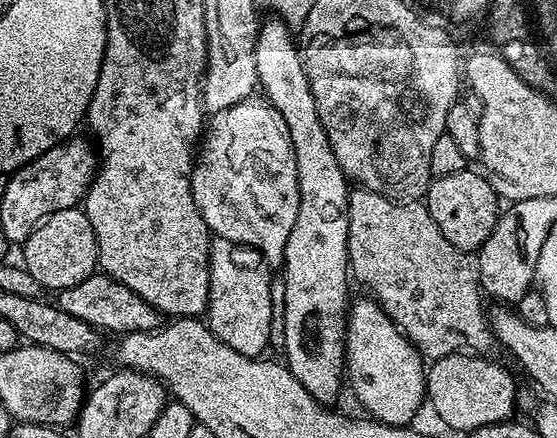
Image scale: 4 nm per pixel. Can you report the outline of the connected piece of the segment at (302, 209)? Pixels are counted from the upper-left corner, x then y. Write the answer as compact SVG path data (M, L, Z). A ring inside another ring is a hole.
M271 18L267 24L262 23L257 33L257 79L260 91L271 107L278 112L290 130L291 146L298 166L299 210L295 218L294 229L287 238L283 263L283 275L286 282L285 300L285 345L283 347L284 363L289 372L295 374L297 381L311 394L311 398L322 406L336 405L337 395L341 392L343 381L347 376L345 367L345 330L346 312L351 303L348 296L351 285L349 267L349 193L350 181L339 166L319 122L319 110L303 70L301 53L295 43L294 33L284 20Z

